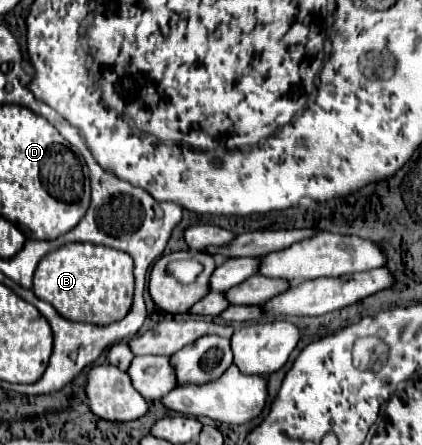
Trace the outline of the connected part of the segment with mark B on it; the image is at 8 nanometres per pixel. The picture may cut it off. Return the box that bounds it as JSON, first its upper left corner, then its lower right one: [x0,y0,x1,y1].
[33,243,133,327]

